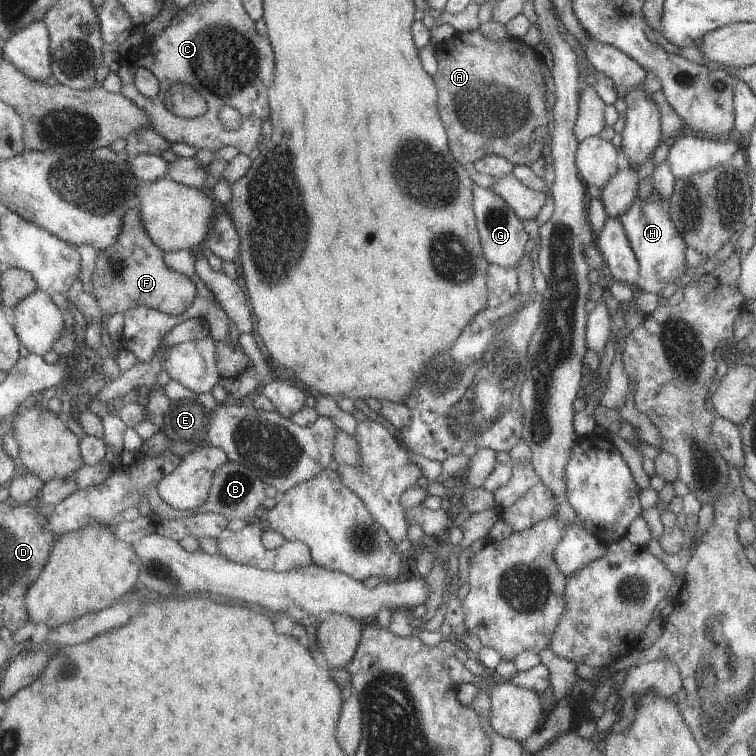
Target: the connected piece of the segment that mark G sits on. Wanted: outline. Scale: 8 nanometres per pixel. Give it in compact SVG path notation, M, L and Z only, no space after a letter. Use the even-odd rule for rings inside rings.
M472 187L471 199L472 213L478 232L481 252L489 265L499 265L503 268L514 266L523 254L527 234L521 225L521 219L505 204L505 201L490 191L490 188Z

